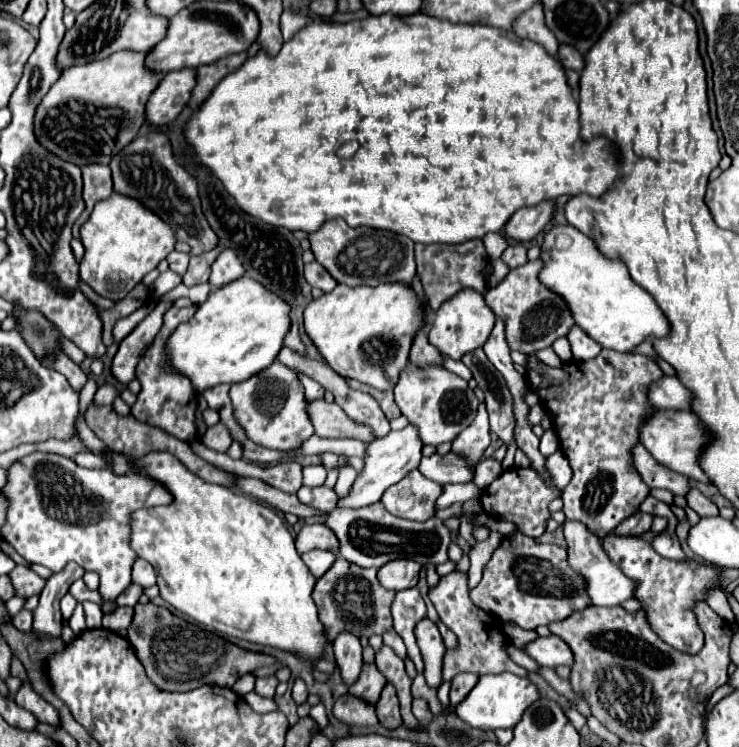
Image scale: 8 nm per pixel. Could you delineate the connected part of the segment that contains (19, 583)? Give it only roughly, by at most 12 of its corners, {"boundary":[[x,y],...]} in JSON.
{"boundary":[[28,566],[10,572],[16,596],[40,594],[44,578]]}

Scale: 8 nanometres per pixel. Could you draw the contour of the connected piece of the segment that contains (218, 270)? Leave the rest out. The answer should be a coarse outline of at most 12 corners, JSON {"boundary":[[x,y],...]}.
{"boundary":[[224,250],[212,264],[210,284],[220,288],[244,274],[236,252]]}

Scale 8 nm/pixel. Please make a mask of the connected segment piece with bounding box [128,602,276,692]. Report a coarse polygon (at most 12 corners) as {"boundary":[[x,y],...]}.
{"boundary":[[152,602],[128,640],[160,690],[232,688],[272,666]]}

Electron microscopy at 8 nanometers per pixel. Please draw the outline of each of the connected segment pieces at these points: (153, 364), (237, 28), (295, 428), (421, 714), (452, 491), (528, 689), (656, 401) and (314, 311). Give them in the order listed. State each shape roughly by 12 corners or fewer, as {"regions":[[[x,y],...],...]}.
{"regions":[[[170,306],[140,358],[132,416],[180,438],[196,438],[196,392],[164,370],[170,332],[192,318]],[[192,2],[146,54],[156,74],[248,50],[258,16],[234,2]],[[278,360],[230,386],[234,418],[264,448],[290,452],[312,420]],[[412,701],[412,713],[425,728],[433,719],[428,703]],[[448,484],[438,508],[474,500],[482,490],[472,484]],[[516,674],[478,680],[454,714],[472,728],[514,728],[540,698]],[[674,376],[650,386],[648,398],[662,410],[692,412],[694,394]],[[338,284],[304,310],[330,368],[392,390],[420,326],[406,284]]]}

